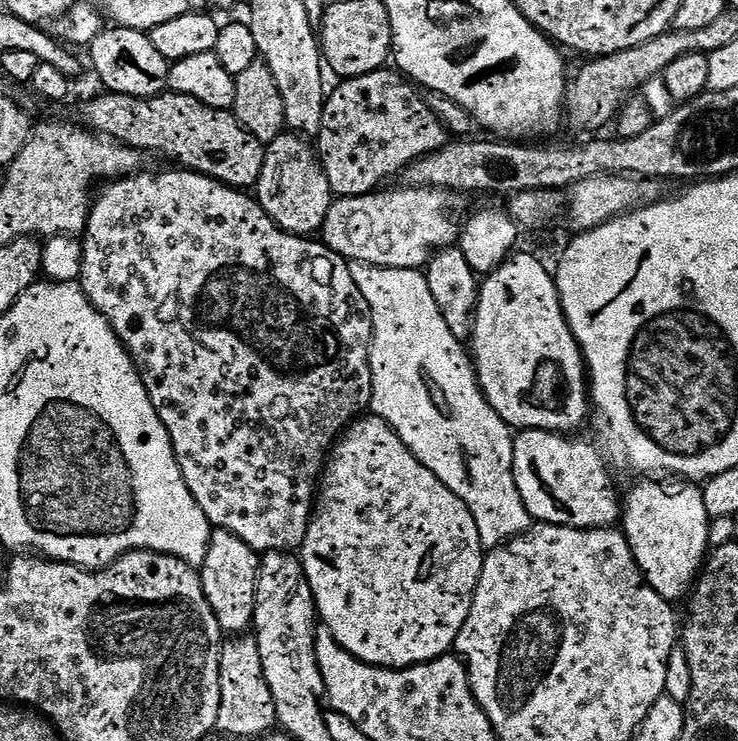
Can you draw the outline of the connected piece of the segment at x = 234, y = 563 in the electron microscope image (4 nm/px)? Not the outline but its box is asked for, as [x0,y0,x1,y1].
[198,528,260,634]

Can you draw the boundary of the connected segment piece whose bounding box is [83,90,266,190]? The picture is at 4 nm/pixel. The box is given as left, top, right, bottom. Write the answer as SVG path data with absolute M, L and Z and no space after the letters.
M167 90L158 96L127 96L117 92L103 95L94 97L84 108L83 119L95 131L145 153L161 152L177 160L180 163L177 165L210 176L227 187L255 189L262 174L266 145L243 128L231 111L223 112L186 94Z

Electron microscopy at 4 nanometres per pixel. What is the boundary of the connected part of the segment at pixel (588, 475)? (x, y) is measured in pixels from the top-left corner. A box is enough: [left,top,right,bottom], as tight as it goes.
[512,430,622,528]

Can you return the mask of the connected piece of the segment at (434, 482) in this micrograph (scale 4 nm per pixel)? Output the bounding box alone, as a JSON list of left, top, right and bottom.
[302,414,486,668]

